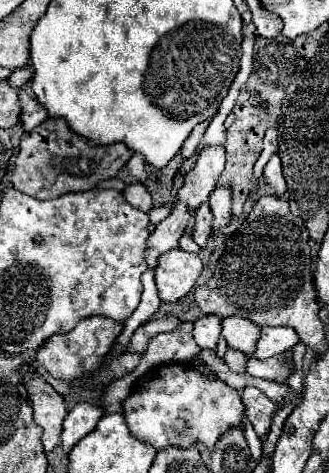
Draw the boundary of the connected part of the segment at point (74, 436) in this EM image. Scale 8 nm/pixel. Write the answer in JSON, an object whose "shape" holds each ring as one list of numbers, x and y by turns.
{"shape":[[78,403,70,409,62,431,62,449,66,455,74,449,74,445,80,439,84,439,96,427,102,415,104,415,102,405,94,403]]}

